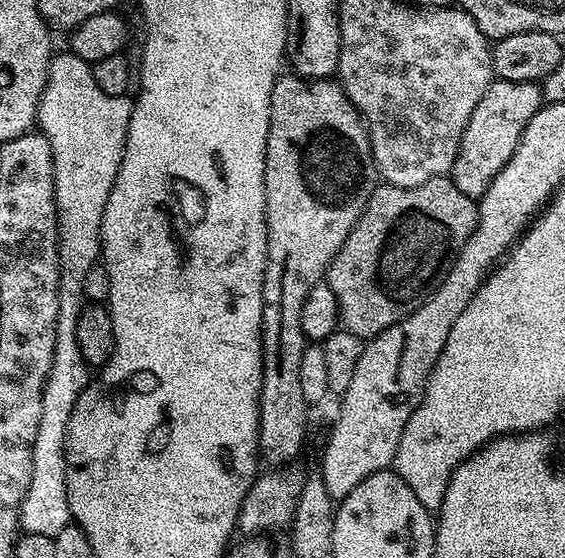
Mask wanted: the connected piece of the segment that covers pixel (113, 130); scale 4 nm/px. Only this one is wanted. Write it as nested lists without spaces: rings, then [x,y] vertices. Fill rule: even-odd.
[[[65,52],[65,54],[57,53],[52,59],[50,68],[48,69],[48,79],[46,80],[46,88],[40,97],[40,107],[36,109],[36,122],[38,123],[39,133],[44,135],[46,141],[52,149],[52,163],[54,164],[54,188],[56,189],[56,209],[60,219],[60,291],[58,292],[58,320],[56,321],[56,343],[54,344],[54,360],[52,367],[48,373],[48,379],[44,385],[44,395],[42,396],[42,420],[38,424],[38,436],[34,440],[34,470],[31,472],[30,488],[28,494],[23,500],[20,507],[20,524],[21,529],[27,534],[44,535],[55,538],[58,532],[62,532],[63,528],[71,523],[71,514],[69,512],[69,498],[66,496],[65,482],[65,452],[64,452],[64,437],[66,436],[66,428],[70,420],[70,412],[74,412],[74,404],[78,400],[78,396],[88,386],[90,381],[90,367],[84,362],[82,356],[82,348],[78,348],[78,316],[80,311],[86,305],[84,296],[84,277],[86,272],[90,272],[92,266],[97,265],[101,261],[100,253],[100,233],[102,232],[102,212],[106,208],[106,200],[110,200],[110,188],[114,188],[114,176],[118,176],[118,168],[122,164],[122,156],[126,148],[126,132],[130,124],[130,116],[132,115],[133,99],[128,96],[106,96],[106,92],[102,92],[102,88],[98,88],[97,82],[94,80],[94,72],[90,63],[82,60],[77,54]]]

